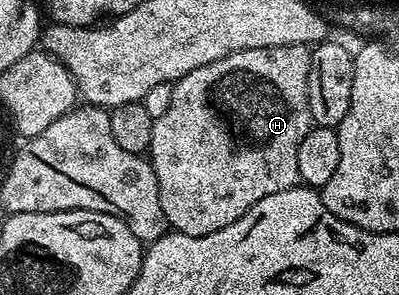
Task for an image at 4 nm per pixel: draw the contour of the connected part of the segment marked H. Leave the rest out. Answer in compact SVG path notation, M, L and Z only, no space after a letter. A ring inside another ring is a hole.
M305 44L289 46L273 46L272 48L254 48L241 50L213 62L209 66L201 66L175 81L169 108L161 117L155 118L153 138L149 149L149 159L157 174L157 186L161 190L161 210L165 210L168 225L174 231L190 236L213 234L213 230L225 230L241 214L245 214L261 198L269 198L269 194L281 194L281 190L289 190L300 183L297 170L297 146L301 146L301 138L313 127L309 110L309 62L311 48Z

